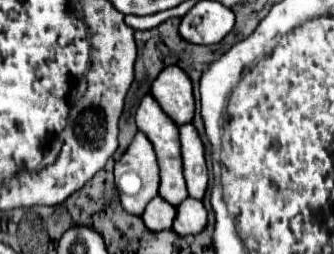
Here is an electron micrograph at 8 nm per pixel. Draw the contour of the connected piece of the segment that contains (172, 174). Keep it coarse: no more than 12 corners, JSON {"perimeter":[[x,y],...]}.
{"perimeter":[[150,95],[136,127],[160,167],[158,195],[176,207],[186,195],[178,127]]}

